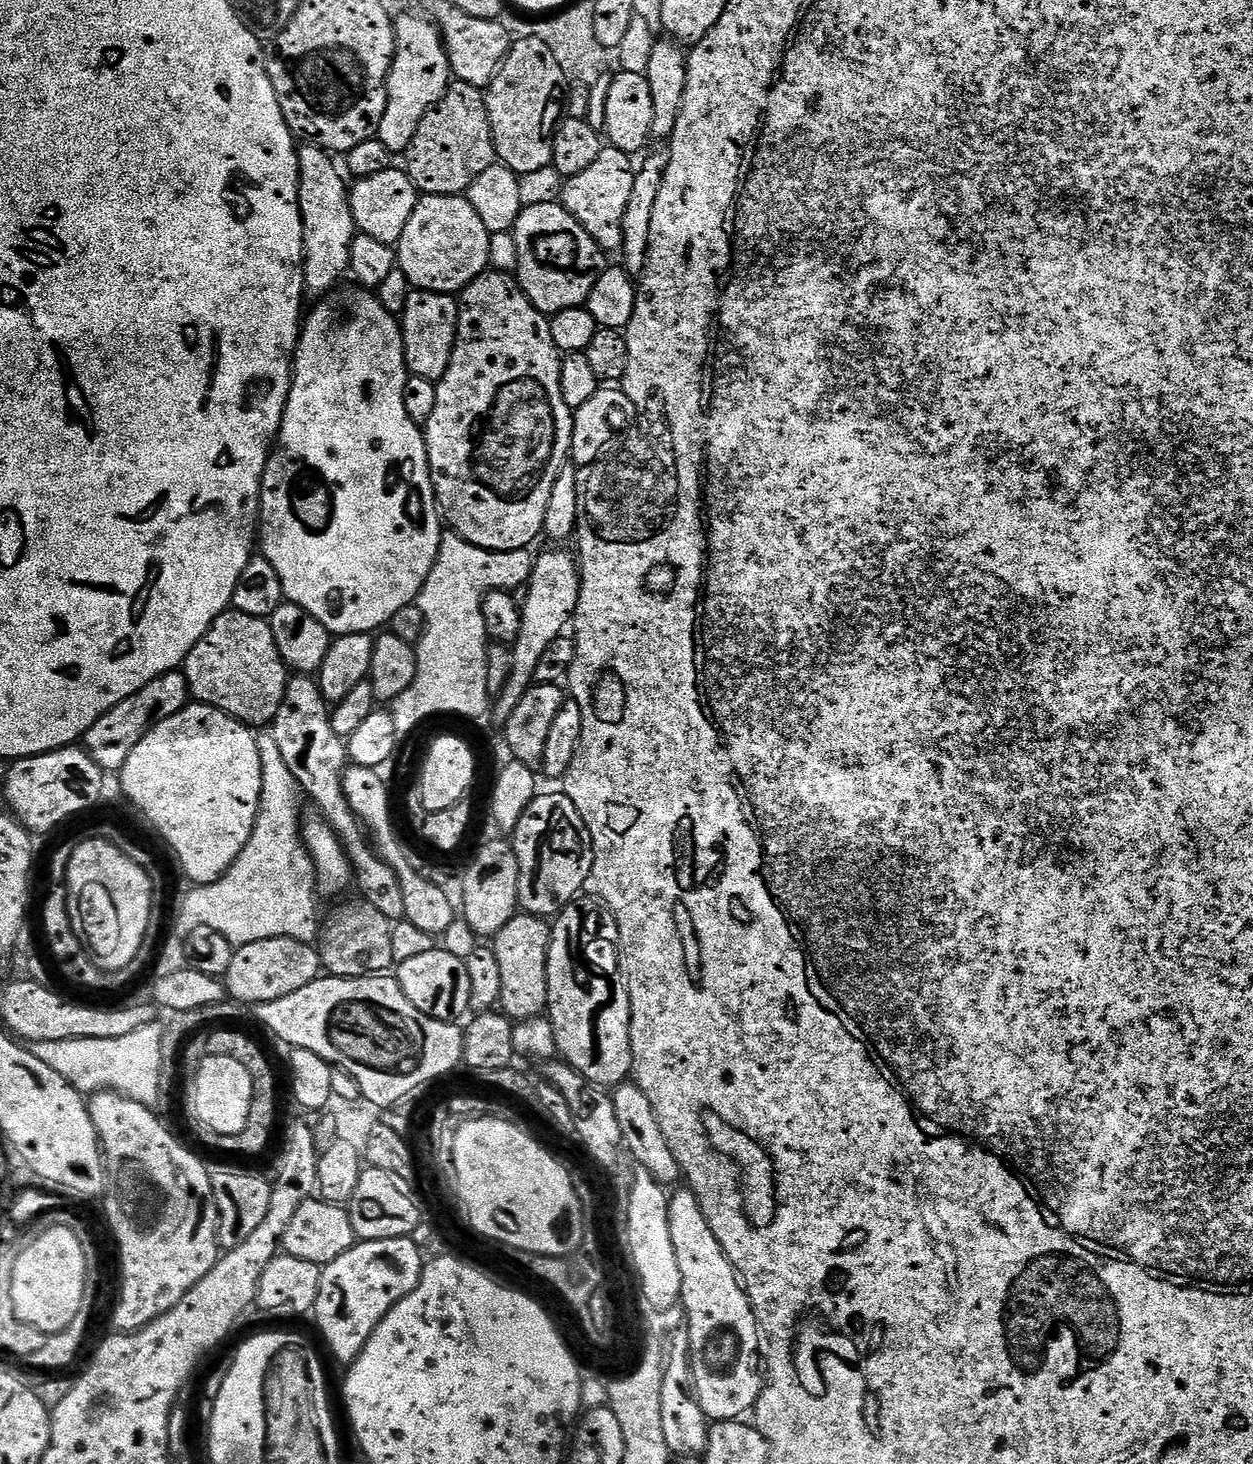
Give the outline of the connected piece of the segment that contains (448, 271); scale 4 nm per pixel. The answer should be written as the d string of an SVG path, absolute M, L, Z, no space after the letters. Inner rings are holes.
M421 195L414 206L414 214L410 214L410 222L406 222L406 230L402 230L402 238L398 245L398 266L406 274L413 289L421 292L459 294L464 291L466 285L474 282L474 278L489 271L491 241L492 236L486 230L486 226L482 226L482 218L478 218L474 206L470 206L467 195Z

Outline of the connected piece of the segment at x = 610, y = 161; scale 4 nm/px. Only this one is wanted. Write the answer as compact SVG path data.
M611 146L604 147L598 159L582 174L567 177L562 184L564 209L574 217L598 242L605 254L619 253L622 246L622 220L626 218L626 206L630 203L630 189L634 186L636 168L633 157Z

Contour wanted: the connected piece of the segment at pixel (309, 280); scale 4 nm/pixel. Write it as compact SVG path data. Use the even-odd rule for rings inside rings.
M304 146L298 152L300 185L298 202L304 231L304 286L309 297L324 298L328 291L349 271L352 240L358 235L352 207L348 201L350 191L345 173L324 149Z

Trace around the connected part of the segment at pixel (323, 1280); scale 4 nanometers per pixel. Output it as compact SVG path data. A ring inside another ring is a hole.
M407 1236L362 1240L346 1250L346 1254L334 1258L334 1262L321 1267L314 1317L338 1359L355 1360L388 1311L419 1286L426 1263L424 1255Z

